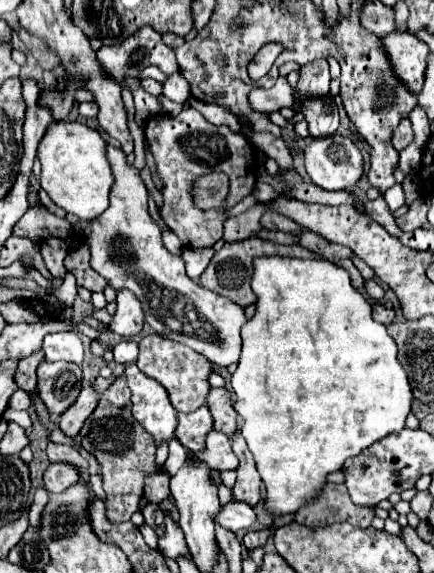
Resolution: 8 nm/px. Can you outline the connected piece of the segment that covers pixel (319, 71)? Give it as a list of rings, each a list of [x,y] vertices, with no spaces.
[[[320,58],[314,60],[306,66],[302,66],[300,70],[300,80],[294,96],[294,102],[298,102],[298,106],[302,104],[302,100],[308,100],[310,96],[326,96],[328,94],[328,84],[330,84],[330,72],[328,72],[328,60]]]

